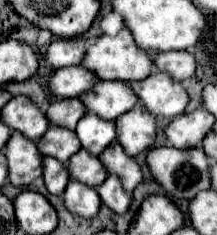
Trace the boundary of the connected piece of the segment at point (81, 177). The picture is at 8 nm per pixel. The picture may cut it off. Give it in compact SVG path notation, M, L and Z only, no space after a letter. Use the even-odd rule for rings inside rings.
M80 149L76 155L70 157L68 173L70 173L70 179L80 181L80 183L84 183L88 187L98 187L108 177L108 171L100 163L100 159L90 155L84 149Z

